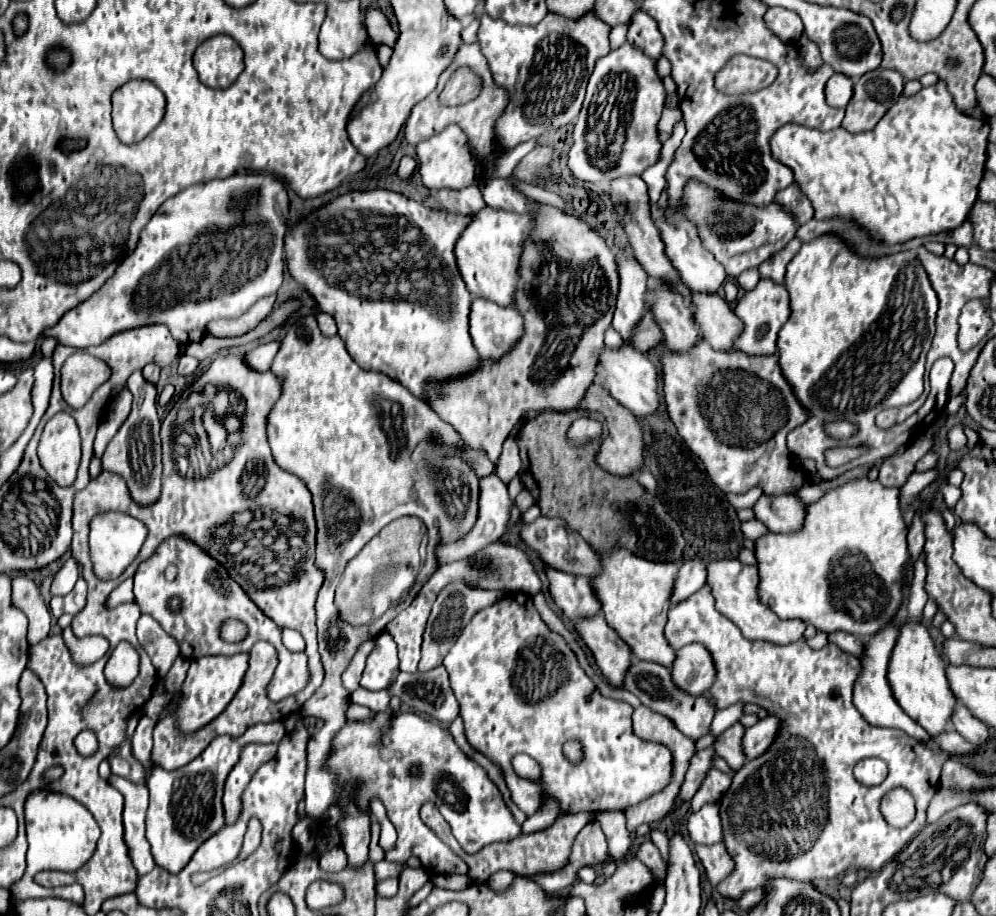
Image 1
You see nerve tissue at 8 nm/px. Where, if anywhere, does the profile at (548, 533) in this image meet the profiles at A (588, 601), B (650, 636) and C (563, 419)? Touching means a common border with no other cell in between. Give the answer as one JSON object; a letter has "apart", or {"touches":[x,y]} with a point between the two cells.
{"A":{"touches":[567,572]},"B":{"touches":[600,566]},"C":{"touches":[573,531]}}

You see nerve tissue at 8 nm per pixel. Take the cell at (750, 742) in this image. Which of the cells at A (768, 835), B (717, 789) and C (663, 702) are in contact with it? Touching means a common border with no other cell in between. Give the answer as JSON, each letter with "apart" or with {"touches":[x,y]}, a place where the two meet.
{"A":{"touches":[772,741]},"B":"apart","C":"apart"}

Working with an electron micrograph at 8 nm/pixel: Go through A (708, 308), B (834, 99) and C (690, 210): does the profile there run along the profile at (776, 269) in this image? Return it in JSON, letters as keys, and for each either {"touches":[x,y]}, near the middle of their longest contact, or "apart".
{"A":"apart","B":"apart","C":{"touches":[776,252]}}

